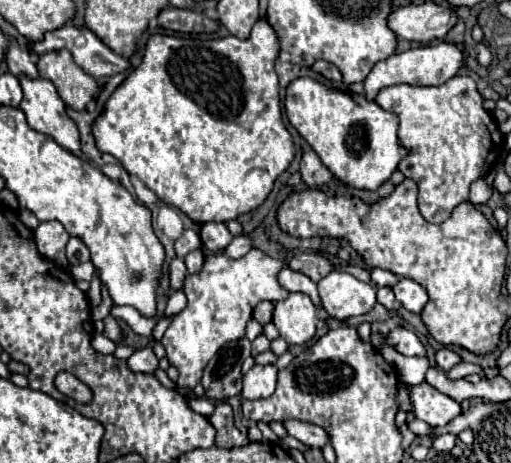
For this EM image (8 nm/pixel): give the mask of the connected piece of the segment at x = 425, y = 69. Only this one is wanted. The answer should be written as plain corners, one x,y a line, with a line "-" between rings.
440,41
436,45
424,45
424,47
414,47
402,53
394,53
384,61
378,61
368,77
364,79
364,89
366,89
366,99
374,101
376,93
384,87
398,85
398,83
410,83
410,85
442,85
450,77
458,73
458,69
464,63
464,53
458,45

